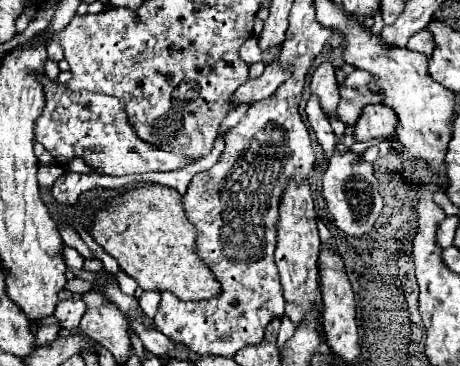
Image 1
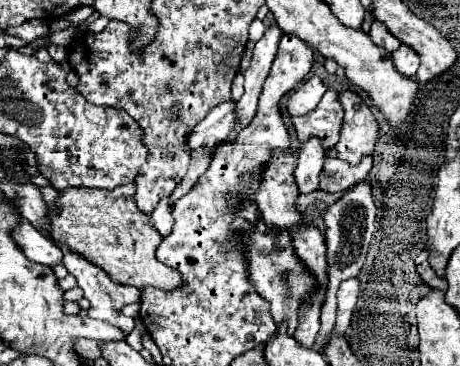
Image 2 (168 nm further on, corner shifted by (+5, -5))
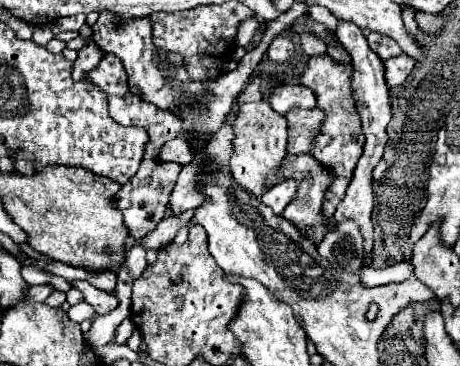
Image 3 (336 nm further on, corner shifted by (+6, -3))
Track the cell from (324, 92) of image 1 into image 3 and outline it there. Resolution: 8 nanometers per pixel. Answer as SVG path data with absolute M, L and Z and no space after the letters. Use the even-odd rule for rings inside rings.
M280 85L270 95L270 107L280 115L284 115L288 109L294 109L294 107L312 109L312 107L316 107L316 97L308 87Z

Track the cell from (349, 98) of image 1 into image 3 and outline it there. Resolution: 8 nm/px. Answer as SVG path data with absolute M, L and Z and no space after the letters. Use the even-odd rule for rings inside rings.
M314 107L314 109L294 109L294 111L288 111L284 117L288 119L288 147L286 147L286 151L290 155L308 153L310 147L314 145L314 135L318 135L318 129L320 129L320 123L324 119L324 113Z

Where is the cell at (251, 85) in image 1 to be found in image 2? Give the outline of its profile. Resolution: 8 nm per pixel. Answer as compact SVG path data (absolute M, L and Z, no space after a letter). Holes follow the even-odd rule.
M225 101L223 105L211 109L211 113L207 113L207 117L191 131L187 139L189 147L213 149L217 143L225 141L231 135L231 129L235 129L235 105L237 101Z

